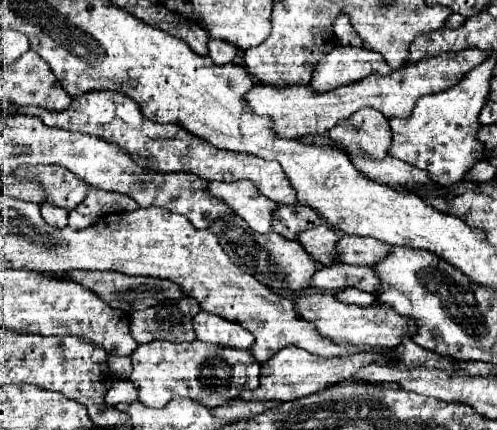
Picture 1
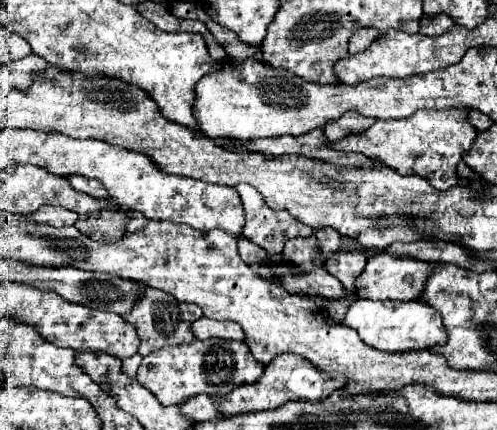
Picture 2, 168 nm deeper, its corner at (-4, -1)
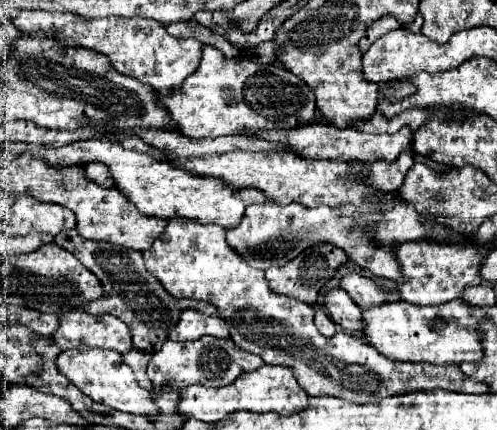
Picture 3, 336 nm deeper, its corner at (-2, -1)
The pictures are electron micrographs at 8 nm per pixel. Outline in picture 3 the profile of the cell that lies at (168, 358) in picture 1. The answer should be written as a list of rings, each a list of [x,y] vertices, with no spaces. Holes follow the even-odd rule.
[[[201,337],[197,341],[187,343],[175,343],[167,341],[161,351],[153,353],[149,365],[147,365],[147,377],[153,383],[153,393],[161,395],[165,391],[183,391],[189,385],[205,385],[205,387],[225,387],[227,383],[233,383],[239,375],[255,371],[263,367],[265,361],[259,355],[247,353],[239,349],[233,339],[219,339],[219,337]]]

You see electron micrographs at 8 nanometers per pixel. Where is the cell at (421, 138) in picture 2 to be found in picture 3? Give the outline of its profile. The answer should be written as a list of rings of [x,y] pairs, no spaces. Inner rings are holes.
[[[309,123],[305,127],[295,127],[295,129],[275,129],[275,131],[263,131],[259,135],[261,139],[285,143],[293,147],[293,151],[301,157],[307,159],[333,159],[333,161],[349,161],[357,159],[363,163],[375,163],[375,161],[387,161],[393,163],[401,155],[401,151],[413,147],[413,131],[409,127],[401,127],[393,135],[371,135],[363,131],[355,131],[353,127],[347,129],[337,129],[327,123]]]

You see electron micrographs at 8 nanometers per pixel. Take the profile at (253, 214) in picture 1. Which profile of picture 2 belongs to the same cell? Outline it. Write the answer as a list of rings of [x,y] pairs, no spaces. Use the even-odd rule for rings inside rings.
[[[239,183],[235,189],[241,195],[247,221],[241,235],[251,243],[263,247],[269,257],[281,255],[287,239],[313,235],[315,229],[299,223],[299,219],[295,219],[291,213],[269,209],[263,195],[259,195],[259,191],[249,183]]]

